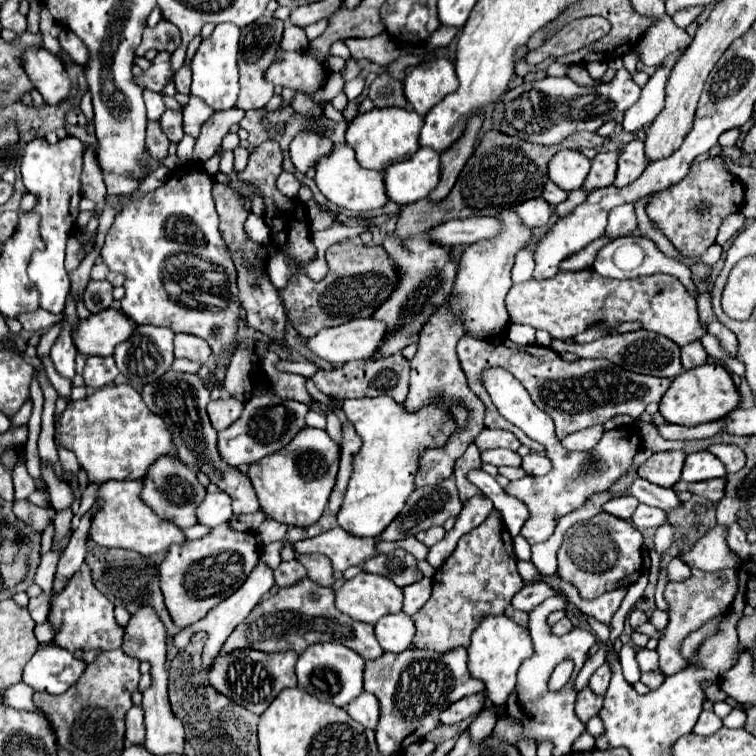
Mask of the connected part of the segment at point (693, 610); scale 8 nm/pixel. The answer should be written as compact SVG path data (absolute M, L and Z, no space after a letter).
M692 568L692 576L682 580L682 582L668 582L666 590L664 590L664 598L668 602L668 614L670 614L670 622L668 626L662 630L662 640L658 640L658 656L660 656L660 670L670 676L674 672L680 672L686 666L684 656L680 654L680 644L682 640L698 630L702 624L710 622L712 618L720 616L726 612L726 608L730 606L730 600L734 600L734 592L736 592L736 584L738 584L738 576L734 568L726 568L726 570L718 570L718 572L702 572L698 568Z

